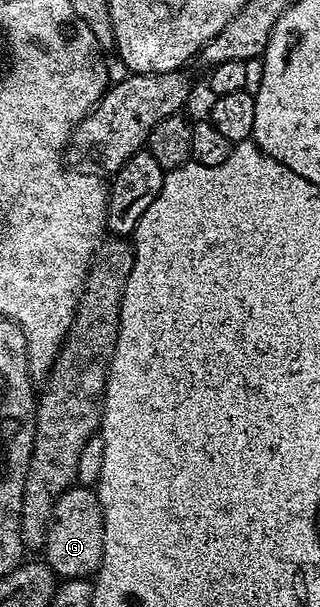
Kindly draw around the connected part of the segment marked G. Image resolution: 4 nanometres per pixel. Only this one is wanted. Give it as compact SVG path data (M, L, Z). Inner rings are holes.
M73 484L58 500L42 551L57 579L91 579L99 570L104 555L104 510L95 489Z

